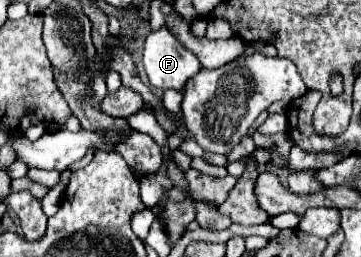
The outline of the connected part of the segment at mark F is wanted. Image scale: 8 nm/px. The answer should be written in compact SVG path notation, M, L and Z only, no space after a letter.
M163 27L149 33L143 51L143 65L149 83L157 89L183 91L187 79L201 67L199 59Z

